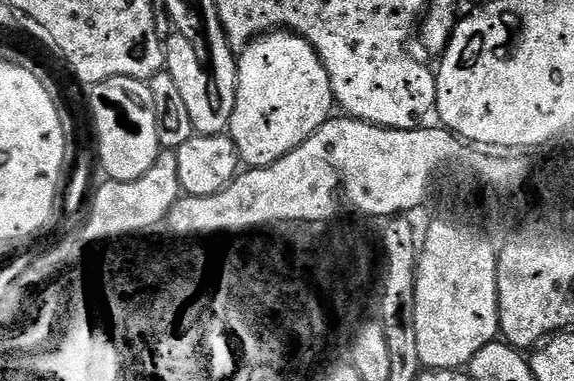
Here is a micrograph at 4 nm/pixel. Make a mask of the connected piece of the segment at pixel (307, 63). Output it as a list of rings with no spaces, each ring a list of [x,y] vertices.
[[[275,30],[258,35],[254,41],[247,46],[241,47],[240,53],[237,55],[236,61],[238,63],[238,91],[236,92],[236,104],[232,112],[232,120],[230,121],[230,129],[228,137],[234,142],[234,147],[238,149],[238,157],[247,167],[253,168],[255,166],[270,166],[276,160],[280,160],[288,152],[292,152],[300,144],[304,144],[304,140],[308,140],[308,136],[312,136],[322,127],[329,118],[332,117],[332,111],[335,109],[336,103],[334,100],[334,93],[330,87],[330,77],[324,68],[322,61],[318,59],[318,53],[311,48],[310,43],[302,37],[301,34],[287,32],[284,30]]]

